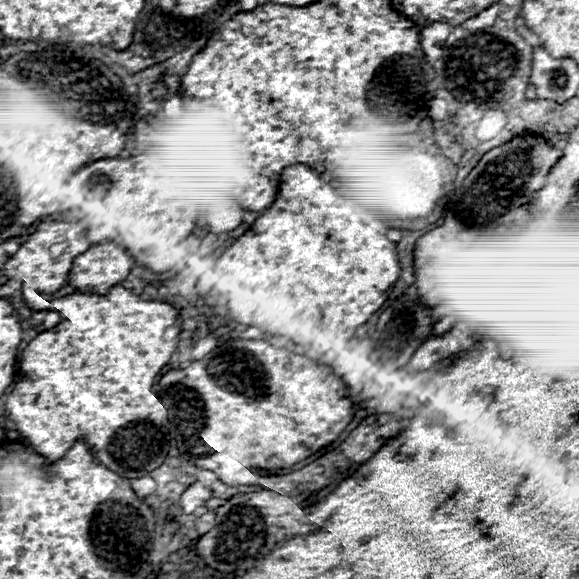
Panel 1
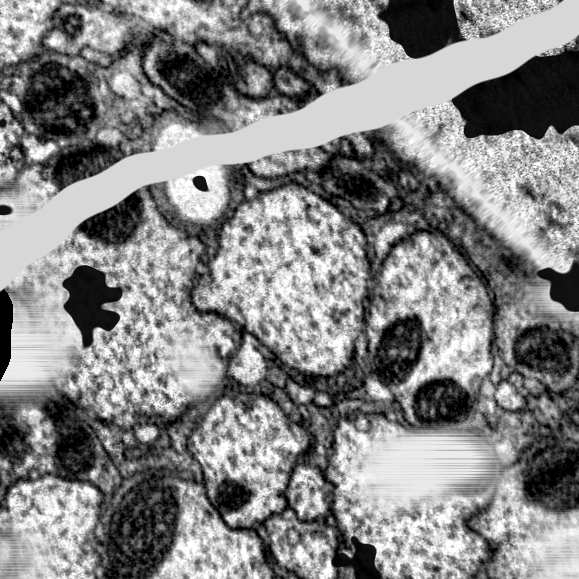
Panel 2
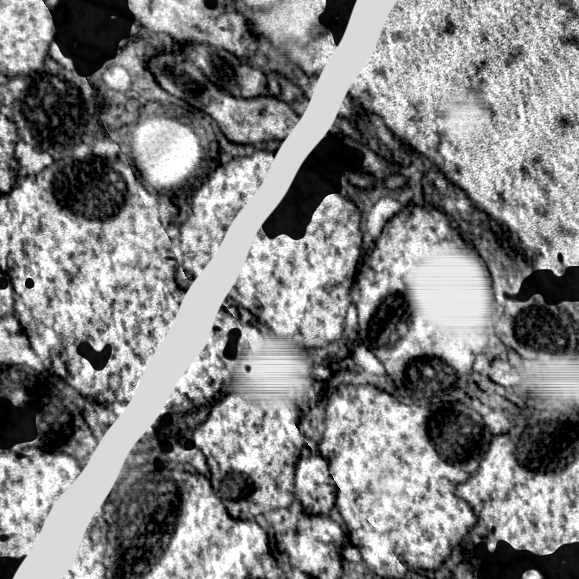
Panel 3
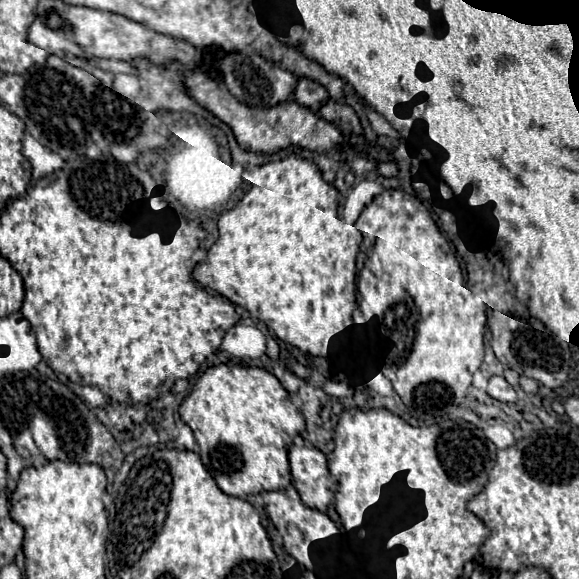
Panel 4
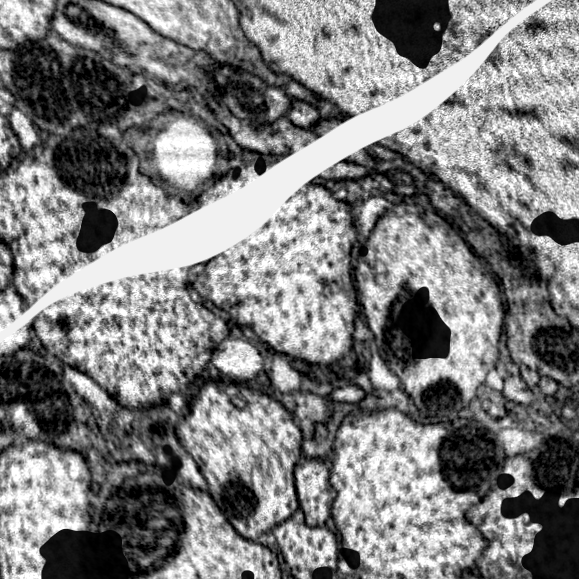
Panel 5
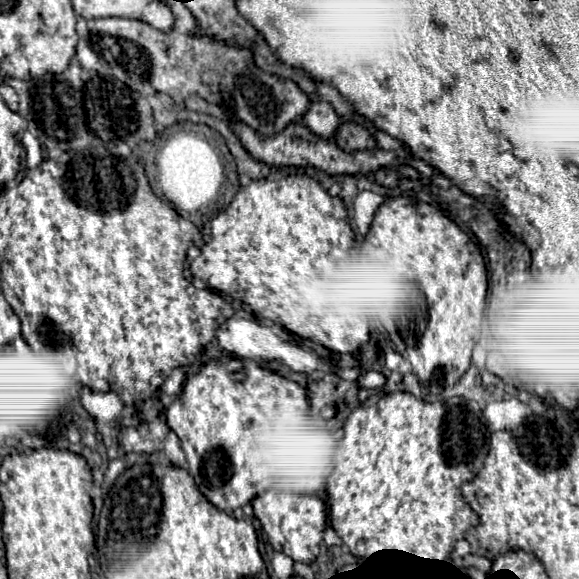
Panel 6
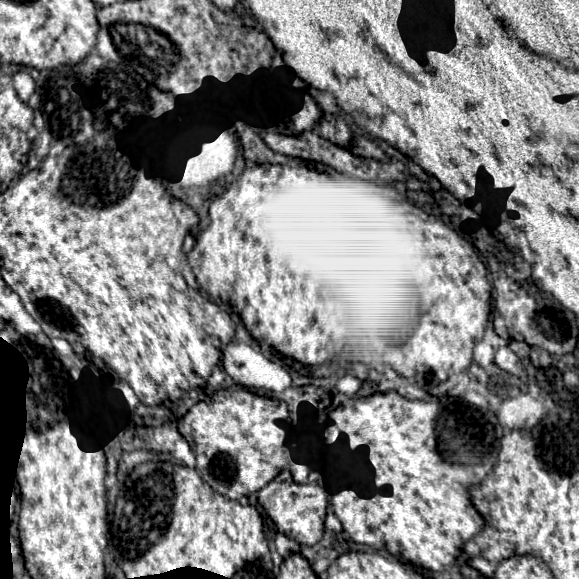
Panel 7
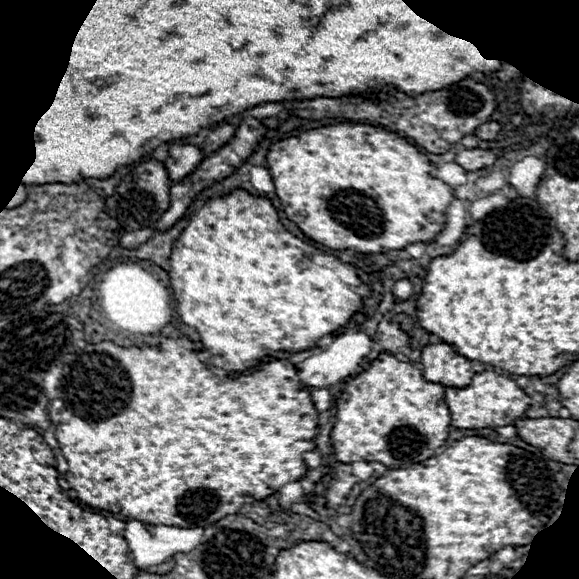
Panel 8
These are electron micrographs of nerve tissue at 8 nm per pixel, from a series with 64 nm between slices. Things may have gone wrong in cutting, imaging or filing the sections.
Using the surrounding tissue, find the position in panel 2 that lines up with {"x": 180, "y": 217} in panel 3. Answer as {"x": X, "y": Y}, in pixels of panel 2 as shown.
{"x": 209, "y": 252}

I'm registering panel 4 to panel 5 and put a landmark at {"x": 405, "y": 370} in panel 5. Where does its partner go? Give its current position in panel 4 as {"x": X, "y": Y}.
{"x": 397, "y": 372}

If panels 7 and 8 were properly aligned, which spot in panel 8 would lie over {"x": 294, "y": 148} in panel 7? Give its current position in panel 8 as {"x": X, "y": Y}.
{"x": 171, "y": 215}

